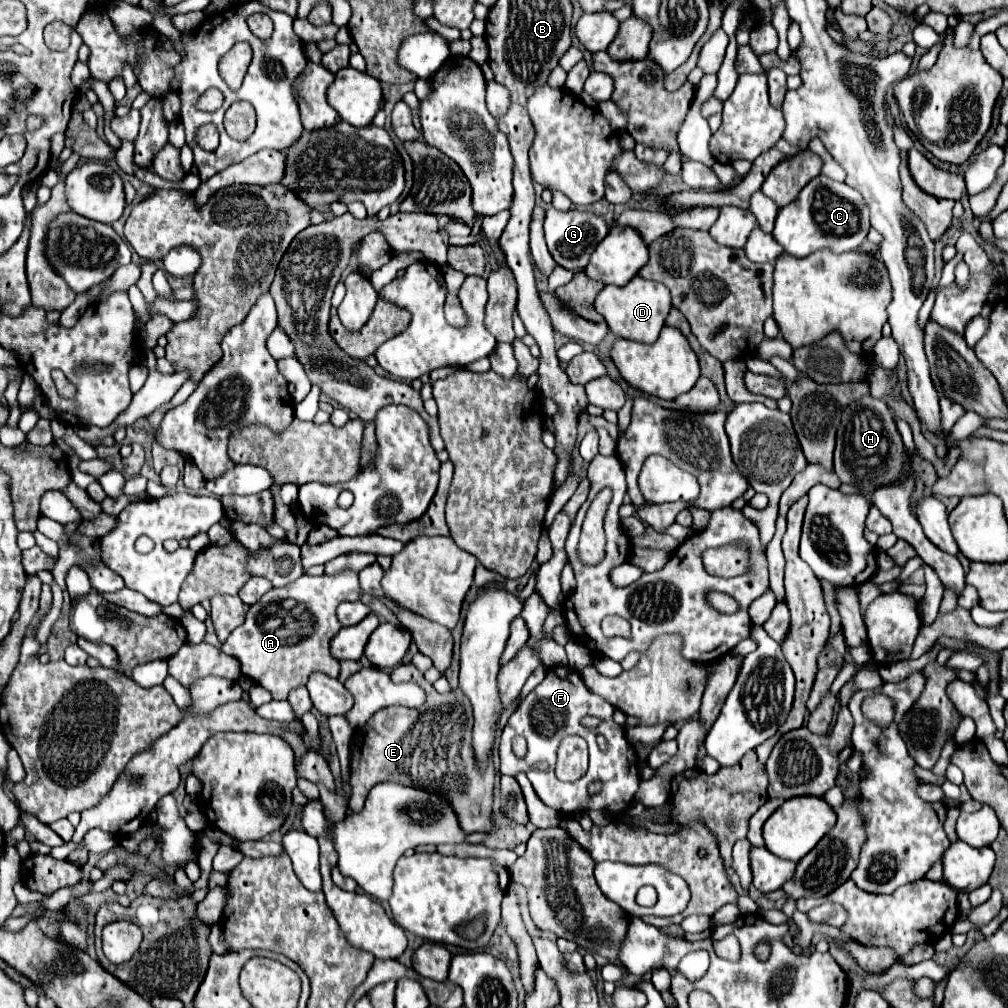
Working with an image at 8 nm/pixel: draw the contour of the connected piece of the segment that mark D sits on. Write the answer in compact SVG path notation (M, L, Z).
M635 276L625 286L605 286L595 298L595 310L607 320L615 336L653 344L659 338L659 332L671 310L671 292L661 282L649 282L641 276Z

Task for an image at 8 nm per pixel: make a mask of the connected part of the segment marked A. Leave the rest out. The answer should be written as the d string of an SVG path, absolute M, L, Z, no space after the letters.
M353 570L337 572L337 576L303 574L301 580L295 580L293 584L287 584L285 588L271 588L261 598L261 602L249 606L245 622L231 634L231 638L223 642L221 650L241 662L243 676L267 688L275 700L285 700L291 690L307 684L307 678L311 672L323 672L323 674L329 674L331 678L337 678L339 662L329 652L331 638L341 630L335 610L341 602L357 602L359 598L361 598L359 576Z

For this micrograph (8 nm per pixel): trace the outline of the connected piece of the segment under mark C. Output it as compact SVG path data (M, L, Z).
M823 174L813 178L799 196L779 208L773 238L785 248L791 256L807 256L819 248L831 248L833 252L847 252L859 248L869 232L869 208L865 208L865 200L861 194L847 186L845 182L835 182Z

